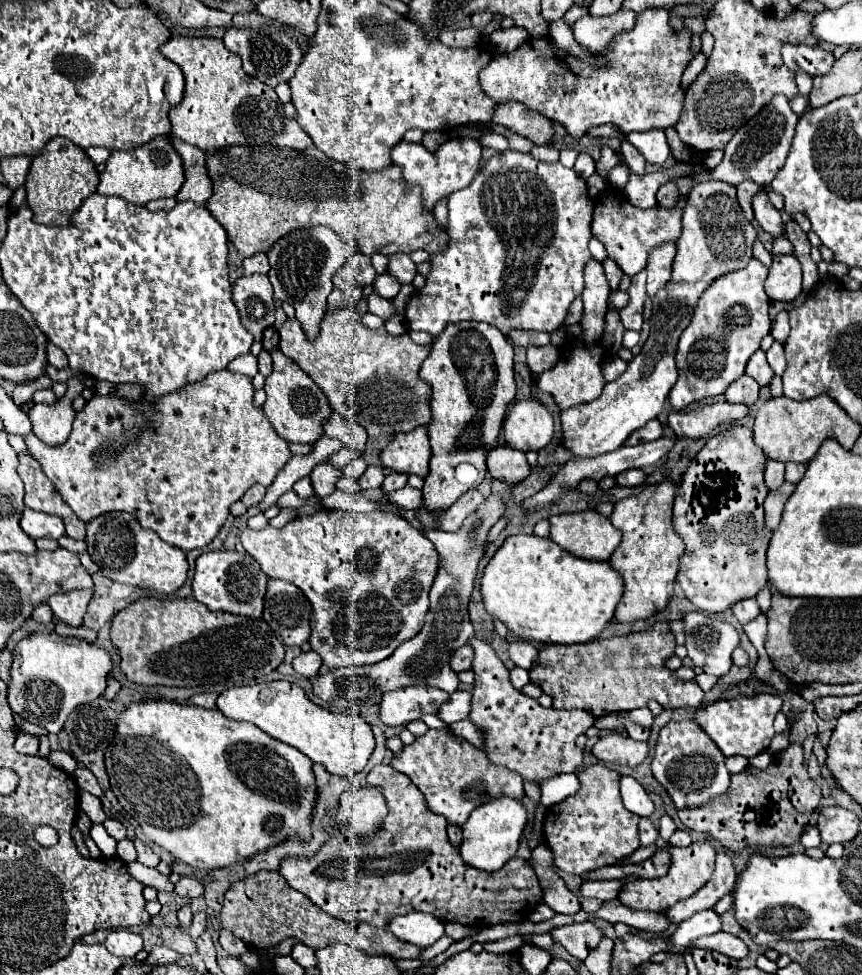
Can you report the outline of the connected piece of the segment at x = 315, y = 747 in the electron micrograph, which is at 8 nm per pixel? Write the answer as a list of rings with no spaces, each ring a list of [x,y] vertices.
[[[276,680],[252,686],[234,686],[218,696],[216,708],[230,720],[250,722],[276,740],[298,748],[312,762],[322,764],[330,774],[350,778],[364,770],[370,754],[374,752],[374,734],[362,716],[334,714],[324,710],[310,702],[304,690],[294,682]]]

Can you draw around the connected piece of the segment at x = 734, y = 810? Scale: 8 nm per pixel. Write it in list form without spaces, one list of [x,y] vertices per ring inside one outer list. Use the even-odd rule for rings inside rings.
[[[792,742],[784,754],[774,756],[768,768],[754,770],[754,774],[734,774],[728,792],[714,804],[706,804],[702,808],[682,808],[678,810],[678,818],[688,830],[704,832],[718,840],[724,848],[738,854],[744,848],[758,850],[766,846],[792,846],[798,842],[812,818],[812,812],[820,804],[820,798],[820,786],[808,778],[802,744]]]

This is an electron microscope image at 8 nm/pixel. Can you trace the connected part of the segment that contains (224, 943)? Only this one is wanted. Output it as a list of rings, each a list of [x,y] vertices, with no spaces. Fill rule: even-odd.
[[[220,930],[220,946],[230,954],[230,956],[242,956],[248,952],[248,946],[236,938],[232,932],[228,930]]]

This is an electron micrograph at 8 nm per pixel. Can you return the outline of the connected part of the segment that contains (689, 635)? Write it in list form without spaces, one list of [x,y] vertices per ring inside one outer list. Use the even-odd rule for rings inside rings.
[[[686,612],[682,618],[682,624],[686,634],[684,646],[694,666],[700,666],[706,674],[724,676],[732,666],[732,650],[738,646],[738,632],[734,630],[734,626],[706,612]]]

